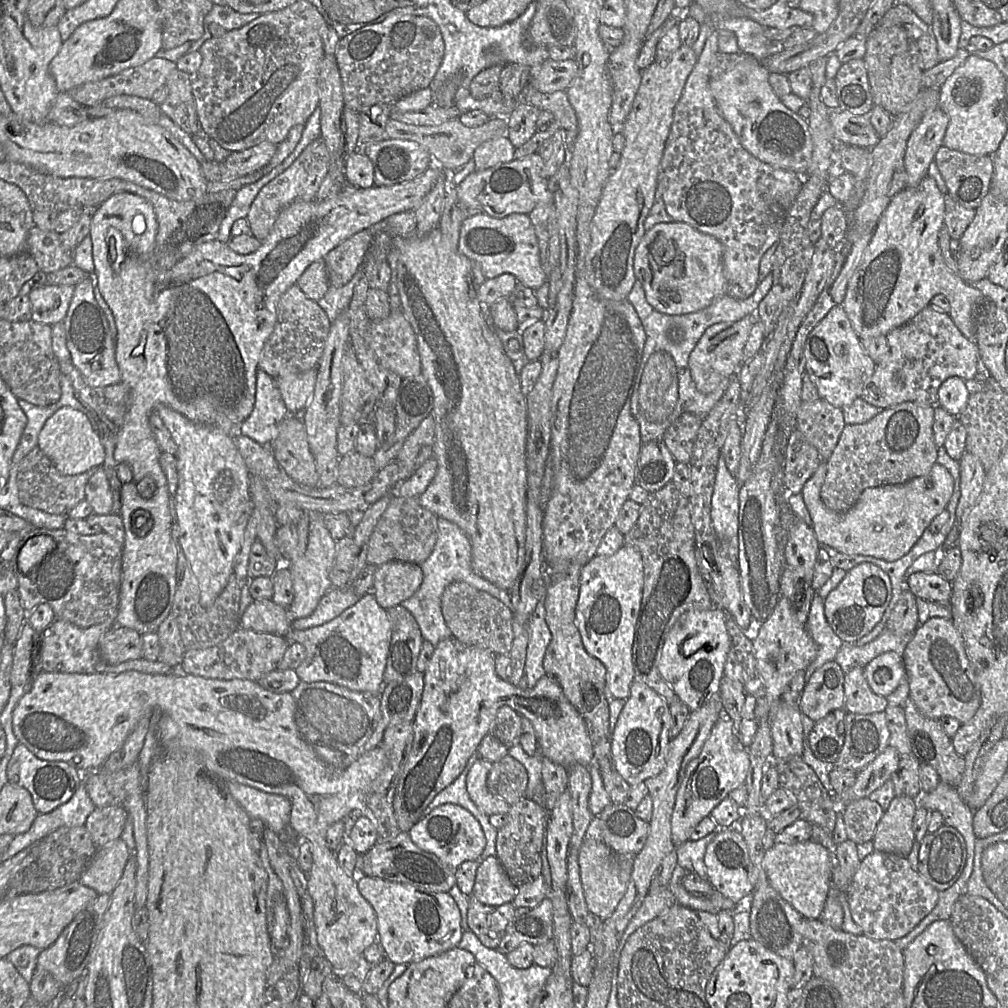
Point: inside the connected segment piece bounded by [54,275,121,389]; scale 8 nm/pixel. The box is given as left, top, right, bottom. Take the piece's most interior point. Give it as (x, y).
(89, 328)

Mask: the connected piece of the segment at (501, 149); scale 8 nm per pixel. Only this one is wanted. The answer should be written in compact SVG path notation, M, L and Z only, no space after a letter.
M505 135L485 141L473 154L474 171L483 171L497 164L514 160L515 149L509 138Z

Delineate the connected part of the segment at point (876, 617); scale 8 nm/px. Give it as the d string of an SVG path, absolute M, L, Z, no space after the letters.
M863 562L850 569L824 601L827 622L844 644L855 644L881 620L892 598L889 576L877 565Z

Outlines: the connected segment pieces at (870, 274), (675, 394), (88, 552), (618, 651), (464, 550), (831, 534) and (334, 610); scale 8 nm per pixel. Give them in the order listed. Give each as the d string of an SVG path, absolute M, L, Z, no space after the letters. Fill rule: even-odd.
M925 177L915 187L904 188L892 198L882 213L862 260L848 283L841 304L854 331L861 339L886 336L890 331L910 321L922 309L930 306L931 300L941 294L949 300L948 314L958 329L967 338L974 337L975 308L984 299L980 290L951 270L944 261L939 247L939 232L944 226L944 214L945 195L930 177Z
M769 274L759 284L754 293L747 299L735 299L727 294L717 298L708 307L693 313L668 315L653 310L643 321L646 342L640 366L640 379L637 390L631 399L631 412L640 425L643 444L660 441L668 428L685 412L701 418L709 415L715 407L715 401L721 399L727 391L732 377L723 379L718 387L708 394L697 390L689 370L689 356L705 331L720 322L736 322L752 314L761 300L767 295L773 285ZM672 329L681 332L680 339L673 340L669 336Z
M34 528L29 532L17 533L21 534L18 541L18 549L28 539L34 536L46 535L53 539L52 550L40 562L27 572L21 572L18 569L16 571L18 578L16 592L25 611L31 611L40 604L48 604L52 607L57 618L69 621L81 628L88 628L101 623L115 623L118 614L122 577L123 544L103 532L99 534L81 535L64 528Z
M627 545L611 556L595 555L581 570L575 624L585 650L606 667L605 683L610 699L627 699L634 681L633 644L643 582L642 556Z
M438 518L438 537L435 547L431 555L420 564L423 571L423 581L418 590L401 603L414 616L424 641L436 646L441 640L451 639L451 631L442 614L441 597L445 588L453 582L464 582L489 593L511 607L509 591L497 587L475 573L472 568L471 554L470 540L461 528L449 520Z
M822 461L801 491L811 517L811 526L821 546L887 562L895 561L910 551L932 520L946 509L955 485L948 469L936 463L926 475L905 483L865 489L848 511L838 513L828 509L821 499L826 473L827 465Z
M350 587L331 588L320 599L317 608L311 615L294 620L291 627L294 630L306 630L323 625L342 614L360 599L361 596Z

